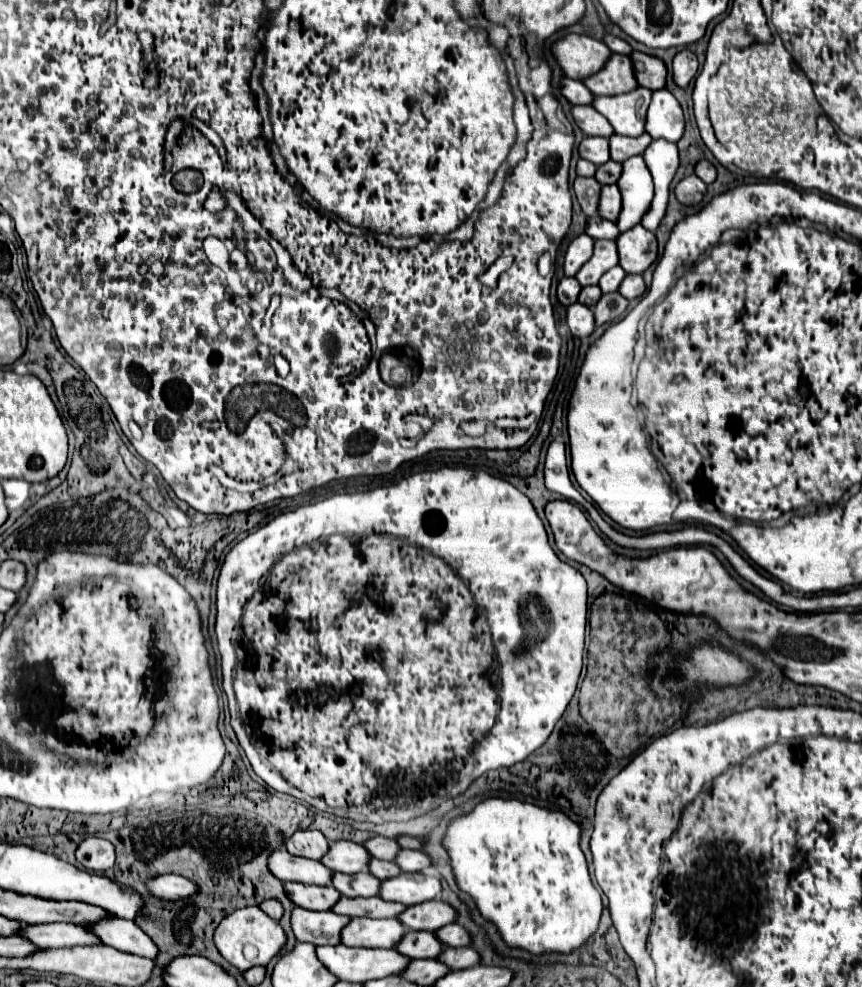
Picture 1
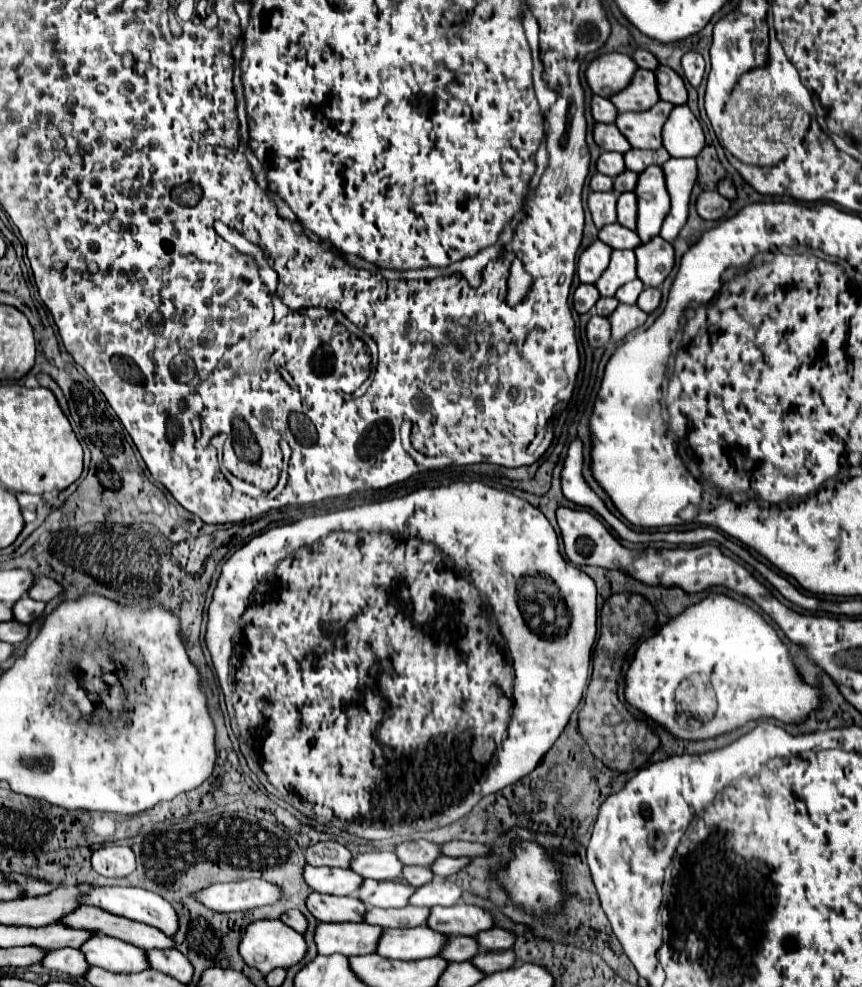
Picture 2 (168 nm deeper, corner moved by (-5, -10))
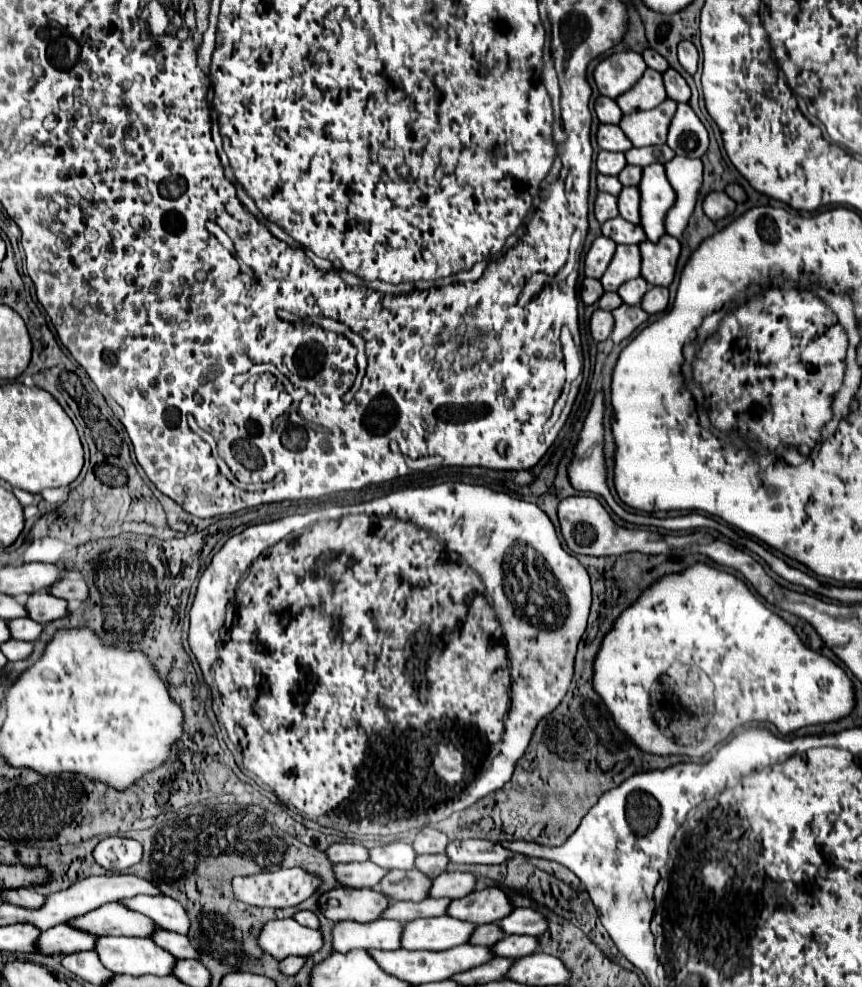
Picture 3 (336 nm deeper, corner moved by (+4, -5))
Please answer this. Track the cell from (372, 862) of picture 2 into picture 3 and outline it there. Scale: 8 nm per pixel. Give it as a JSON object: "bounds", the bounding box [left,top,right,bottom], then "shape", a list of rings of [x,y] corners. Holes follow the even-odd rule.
{"bounds":[370,843,416,869],"shape":[[[388,843],[370,849],[370,861],[388,869],[412,869],[416,851],[410,843]]]}

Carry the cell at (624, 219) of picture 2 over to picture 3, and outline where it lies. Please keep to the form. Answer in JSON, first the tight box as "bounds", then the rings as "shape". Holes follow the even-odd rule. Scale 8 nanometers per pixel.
{"bounds":[618,187,640,225],"shape":[[[624,187],[622,193],[618,195],[620,215],[622,215],[626,221],[638,225],[638,223],[640,223],[638,207],[640,207],[640,191],[638,191],[638,187]]]}

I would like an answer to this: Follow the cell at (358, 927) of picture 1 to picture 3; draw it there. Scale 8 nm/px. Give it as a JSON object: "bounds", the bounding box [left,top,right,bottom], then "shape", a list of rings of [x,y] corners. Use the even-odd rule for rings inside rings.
{"bounds":[402,915,474,951],"shape":[[[448,915],[430,917],[430,919],[416,919],[404,925],[402,933],[402,947],[416,951],[444,951],[462,943],[470,941],[474,933],[474,923],[466,923]]]}

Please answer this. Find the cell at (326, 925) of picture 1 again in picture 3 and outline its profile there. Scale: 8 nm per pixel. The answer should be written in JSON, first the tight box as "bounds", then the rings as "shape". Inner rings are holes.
{"bounds":[334,919,404,953],"shape":[[[378,919],[370,923],[342,921],[334,925],[334,949],[340,953],[352,949],[400,949],[404,923]]]}

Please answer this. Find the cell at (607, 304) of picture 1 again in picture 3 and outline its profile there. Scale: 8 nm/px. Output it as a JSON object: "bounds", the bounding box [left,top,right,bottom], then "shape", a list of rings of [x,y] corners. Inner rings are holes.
{"bounds":[612,303,650,343],"shape":[[[622,303],[612,313],[614,313],[614,319],[616,319],[616,325],[614,325],[614,331],[612,331],[614,343],[628,339],[650,317],[640,305],[626,305],[626,303]]]}

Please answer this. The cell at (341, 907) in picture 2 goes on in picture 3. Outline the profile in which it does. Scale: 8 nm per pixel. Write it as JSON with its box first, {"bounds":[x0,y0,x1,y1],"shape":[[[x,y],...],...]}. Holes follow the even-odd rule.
{"bounds":[320,887,390,923],"shape":[[[338,887],[320,897],[320,911],[336,921],[358,921],[370,923],[380,919],[382,911],[390,907],[390,899],[376,889],[354,889]]]}

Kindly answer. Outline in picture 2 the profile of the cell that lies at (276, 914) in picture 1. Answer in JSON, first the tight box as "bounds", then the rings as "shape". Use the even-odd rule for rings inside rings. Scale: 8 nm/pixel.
{"bounds":[281,910,307,932],"shape":[[[287,910],[283,916],[281,916],[281,920],[287,924],[287,926],[293,926],[297,932],[305,932],[305,928],[307,928],[307,920],[305,920],[305,916],[299,912],[299,910]]]}

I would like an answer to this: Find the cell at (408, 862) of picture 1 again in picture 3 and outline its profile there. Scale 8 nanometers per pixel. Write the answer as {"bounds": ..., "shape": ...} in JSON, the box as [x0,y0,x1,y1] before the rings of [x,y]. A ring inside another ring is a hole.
{"bounds":[446,839,516,865],"shape":[[[484,839],[452,841],[446,849],[446,855],[452,863],[486,863],[500,865],[512,859],[516,853],[502,847],[500,843],[484,843]]]}

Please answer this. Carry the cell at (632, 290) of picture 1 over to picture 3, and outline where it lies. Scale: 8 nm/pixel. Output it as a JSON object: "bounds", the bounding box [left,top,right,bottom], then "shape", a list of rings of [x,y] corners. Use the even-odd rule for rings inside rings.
{"bounds":[642,287,668,315],"shape":[[[650,287],[650,291],[642,299],[642,309],[650,315],[662,313],[668,307],[668,289],[666,287]]]}

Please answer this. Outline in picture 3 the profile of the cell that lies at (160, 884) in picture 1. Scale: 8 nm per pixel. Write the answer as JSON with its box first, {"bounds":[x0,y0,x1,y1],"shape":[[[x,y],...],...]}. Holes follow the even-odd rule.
{"bounds":[232,867,322,907],"shape":[[[294,867],[294,869],[278,869],[274,873],[260,873],[260,875],[250,875],[250,877],[234,877],[232,881],[234,893],[240,901],[258,905],[258,907],[294,907],[312,897],[320,885],[322,879],[306,869]]]}

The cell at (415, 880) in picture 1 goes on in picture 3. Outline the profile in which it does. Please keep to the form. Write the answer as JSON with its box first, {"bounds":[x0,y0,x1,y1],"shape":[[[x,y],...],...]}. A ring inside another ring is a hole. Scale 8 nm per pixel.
{"bounds":[430,873,476,899],"shape":[[[442,873],[434,879],[434,885],[430,889],[432,897],[450,897],[458,899],[468,895],[476,887],[476,875],[474,873]]]}

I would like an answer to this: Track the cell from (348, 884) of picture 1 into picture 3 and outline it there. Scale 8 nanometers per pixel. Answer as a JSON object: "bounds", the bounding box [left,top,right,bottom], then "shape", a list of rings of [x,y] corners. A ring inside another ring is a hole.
{"bounds":[380,869,432,901],"shape":[[[410,869],[410,871],[390,871],[382,883],[380,883],[380,891],[386,893],[390,899],[394,901],[422,901],[428,897],[432,887],[432,879],[428,875],[422,875],[422,871],[418,869]]]}

